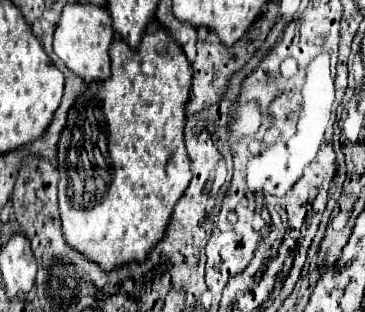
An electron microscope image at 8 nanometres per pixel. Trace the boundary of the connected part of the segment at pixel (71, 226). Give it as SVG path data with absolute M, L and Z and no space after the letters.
M159 29L153 35L143 35L137 51L131 51L125 41L117 39L111 45L109 57L111 57L111 77L107 81L91 83L87 87L89 99L75 101L75 105L69 109L65 129L57 143L57 147L59 147L59 151L57 151L57 157L59 157L59 219L61 219L61 229L63 229L65 241L71 249L75 249L81 255L85 255L87 259L91 259L91 263L99 265L103 271L113 271L131 261L145 261L145 257L151 253L151 249L163 239L169 219L173 215L173 207L179 201L179 197L183 195L183 191L189 187L189 181L193 175L191 161L189 161L189 155L185 149L185 141L183 141L185 105L189 99L189 61L185 57L181 45L175 43L175 39L165 29Z

